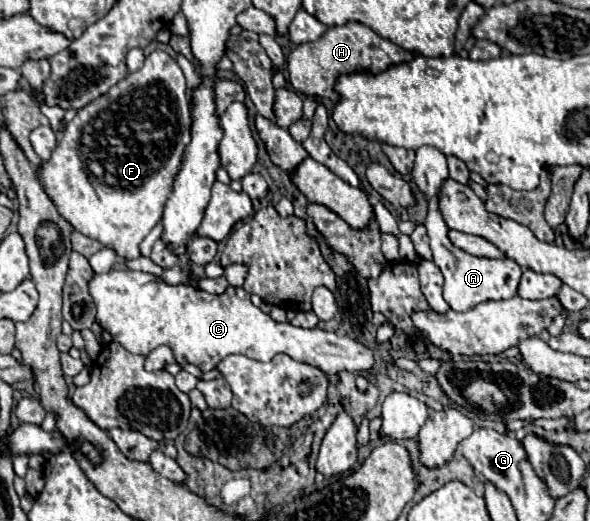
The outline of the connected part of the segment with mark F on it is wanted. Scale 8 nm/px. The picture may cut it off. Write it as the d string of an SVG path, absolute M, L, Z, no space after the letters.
M154 50L146 56L146 62L140 70L136 72L130 72L120 84L116 84L108 94L100 96L98 100L94 100L92 104L84 106L76 116L74 120L64 128L64 134L56 146L56 150L52 152L52 158L48 162L42 162L40 168L36 170L36 176L38 180L42 182L46 194L50 196L50 200L54 202L56 210L60 212L60 216L70 222L74 226L74 230L94 238L94 240L100 240L106 248L112 248L118 256L126 258L126 260L132 260L132 258L138 258L140 256L140 242L146 238L146 234L160 222L162 218L162 208L164 208L164 202L172 190L172 178L174 174L178 172L180 168L180 160L184 156L184 148L186 144L190 142L190 102L188 102L188 94L186 94L186 80L184 80L184 74L180 70L180 66L176 64L176 60L166 54L164 50Z

